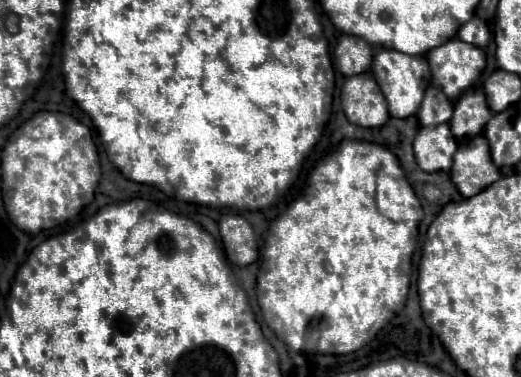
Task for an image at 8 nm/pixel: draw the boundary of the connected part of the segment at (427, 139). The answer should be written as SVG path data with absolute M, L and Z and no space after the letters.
M448 123L436 127L422 127L414 139L416 163L422 171L450 171L452 155L456 151L454 135L450 133Z

